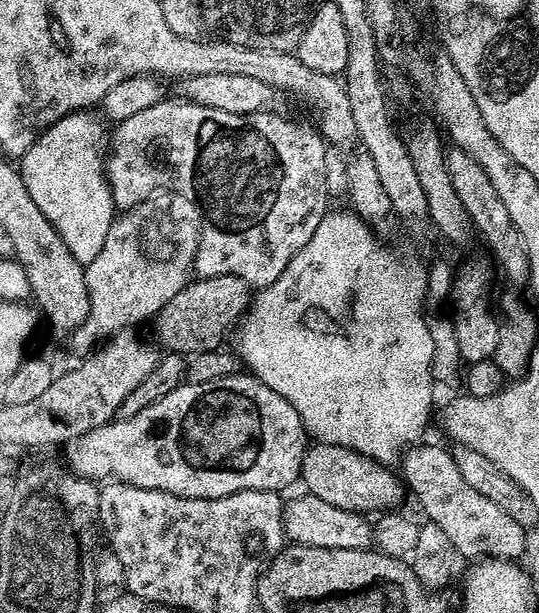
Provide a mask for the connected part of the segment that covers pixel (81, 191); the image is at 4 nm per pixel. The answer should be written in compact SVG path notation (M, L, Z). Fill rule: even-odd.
M90 111L69 113L44 130L20 159L20 172L24 187L28 187L28 195L32 195L48 223L56 227L74 258L83 263L100 255L104 235L108 235L108 227L116 216L116 206L104 172L110 147L108 129L105 129L101 116L93 117L92 114Z

